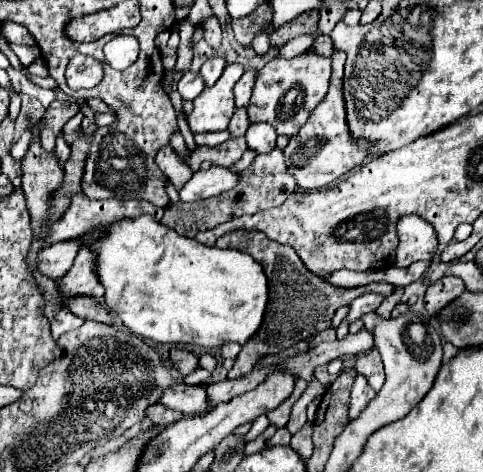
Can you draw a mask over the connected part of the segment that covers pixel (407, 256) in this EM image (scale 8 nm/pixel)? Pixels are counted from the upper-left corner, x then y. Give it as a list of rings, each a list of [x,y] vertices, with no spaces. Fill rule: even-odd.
[[[402,216],[398,222],[398,252],[396,266],[410,266],[420,260],[432,260],[436,254],[436,234],[428,222],[420,220],[420,216]]]

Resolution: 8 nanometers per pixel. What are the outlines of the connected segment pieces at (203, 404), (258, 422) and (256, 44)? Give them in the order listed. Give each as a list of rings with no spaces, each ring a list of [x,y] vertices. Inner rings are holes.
[[[178,382],[172,388],[168,388],[168,392],[162,394],[160,402],[166,408],[182,412],[184,416],[192,416],[192,414],[202,412],[202,410],[208,408],[210,400],[208,400],[208,392],[206,390],[208,390],[208,384],[190,386],[190,384]]]
[[[262,414],[262,416],[258,416],[254,422],[252,422],[252,428],[250,428],[250,432],[246,434],[246,442],[248,440],[254,440],[258,434],[262,434],[264,430],[266,430],[266,426],[268,426],[270,422],[268,422],[268,418]]]
[[[268,30],[258,32],[252,40],[252,48],[256,50],[256,54],[266,54],[268,48],[270,48],[270,32]]]

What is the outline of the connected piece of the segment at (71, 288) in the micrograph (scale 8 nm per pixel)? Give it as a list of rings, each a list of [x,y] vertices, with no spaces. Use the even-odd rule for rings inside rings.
[[[90,244],[80,248],[72,270],[60,278],[58,290],[62,300],[68,296],[96,296],[100,300],[104,296],[104,286],[96,274],[96,254]]]

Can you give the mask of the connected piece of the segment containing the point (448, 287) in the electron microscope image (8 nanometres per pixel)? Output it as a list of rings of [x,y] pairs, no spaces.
[[[442,276],[434,284],[430,284],[424,294],[428,314],[436,316],[436,312],[444,308],[444,304],[450,304],[456,296],[460,296],[462,290],[464,290],[464,280],[460,280],[458,276]]]

